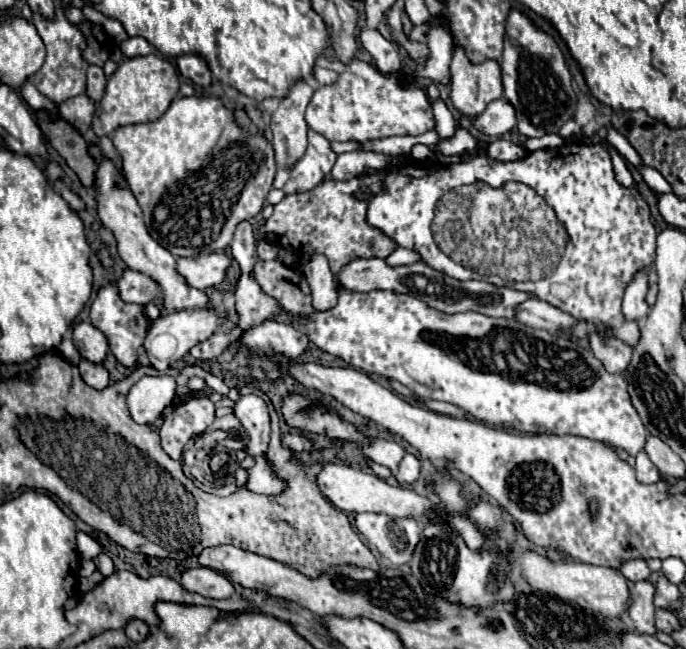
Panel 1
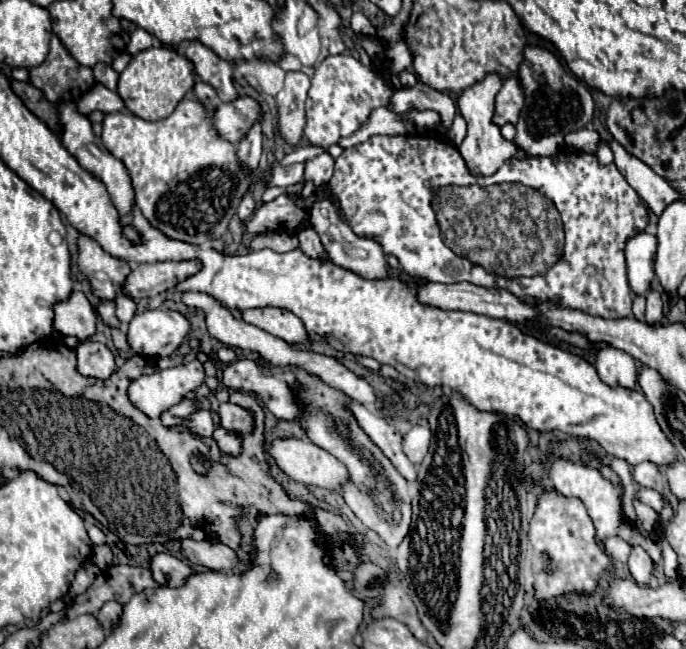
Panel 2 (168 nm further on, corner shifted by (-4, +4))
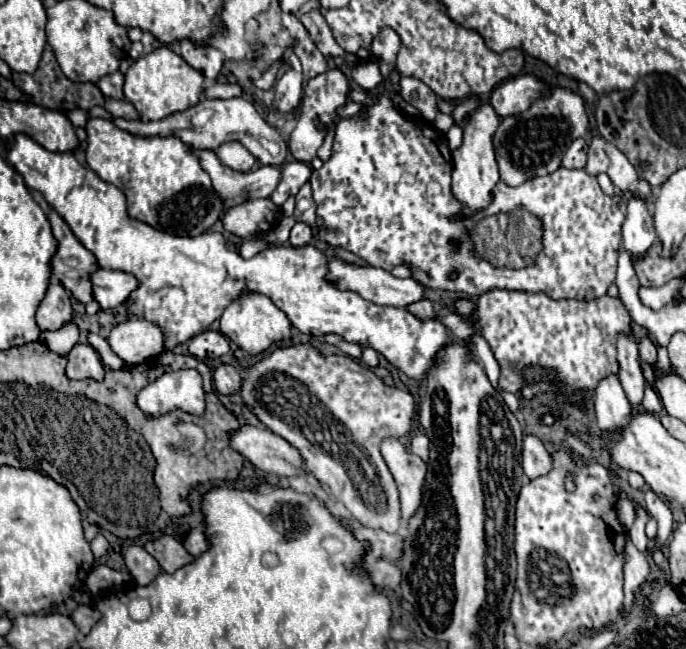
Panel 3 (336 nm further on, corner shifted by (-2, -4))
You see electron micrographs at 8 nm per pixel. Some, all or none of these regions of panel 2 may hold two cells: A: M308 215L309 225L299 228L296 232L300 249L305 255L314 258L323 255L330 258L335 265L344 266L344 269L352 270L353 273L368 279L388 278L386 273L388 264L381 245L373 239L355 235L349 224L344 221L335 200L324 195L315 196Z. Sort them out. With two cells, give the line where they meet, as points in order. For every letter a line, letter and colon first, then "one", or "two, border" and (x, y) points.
A: two, border (309, 225), (317, 233), (325, 255)

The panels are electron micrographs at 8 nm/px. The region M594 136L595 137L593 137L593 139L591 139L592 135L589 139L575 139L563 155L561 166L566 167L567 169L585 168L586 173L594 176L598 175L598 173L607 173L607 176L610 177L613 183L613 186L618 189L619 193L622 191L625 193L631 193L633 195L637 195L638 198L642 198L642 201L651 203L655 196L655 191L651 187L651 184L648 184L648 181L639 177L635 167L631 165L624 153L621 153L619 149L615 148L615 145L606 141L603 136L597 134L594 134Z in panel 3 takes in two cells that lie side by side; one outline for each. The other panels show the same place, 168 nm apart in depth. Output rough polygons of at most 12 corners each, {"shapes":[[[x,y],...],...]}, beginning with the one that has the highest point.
{"shapes":[[[603,136],[588,139],[586,173],[651,203],[651,184]],[[575,139],[561,160],[567,169],[586,168],[588,139]]]}

